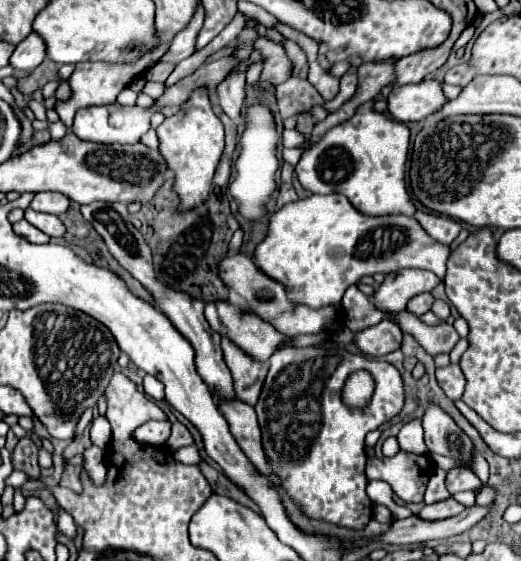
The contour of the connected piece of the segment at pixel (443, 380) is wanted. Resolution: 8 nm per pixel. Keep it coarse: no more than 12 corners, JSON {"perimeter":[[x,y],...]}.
{"perimeter":[[458,364],[436,370],[440,388],[453,401],[462,398],[466,380]]}

